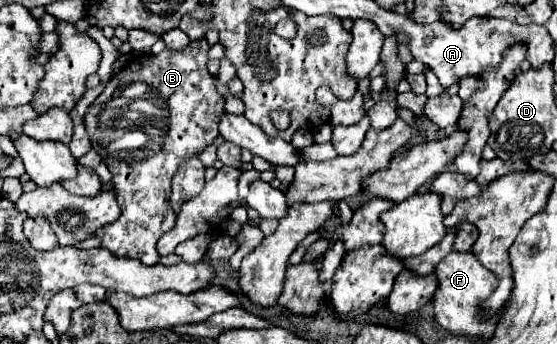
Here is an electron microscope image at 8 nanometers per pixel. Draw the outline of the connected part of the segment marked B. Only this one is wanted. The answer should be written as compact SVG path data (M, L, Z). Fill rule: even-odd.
M191 41L181 51L161 51L159 55L139 57L139 61L129 63L121 71L121 77L115 75L107 83L105 91L85 113L85 129L91 145L105 159L113 175L111 183L115 197L123 207L123 213L115 223L95 231L103 241L103 247L115 257L139 259L145 265L159 263L161 257L155 245L177 221L177 215L169 205L171 179L183 159L201 153L219 135L219 119L225 111L225 99L215 91L213 75L207 71L207 51L209 43ZM135 81L147 83L159 95L159 107L141 113L141 109L133 109L131 103L119 103L119 99L123 99L119 85L127 87ZM151 111L153 117L149 117ZM119 121L121 135L117 131ZM133 131L147 133L149 141L143 141L141 147L127 149L127 135L131 141Z

